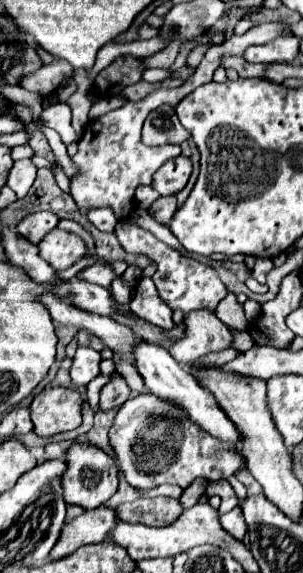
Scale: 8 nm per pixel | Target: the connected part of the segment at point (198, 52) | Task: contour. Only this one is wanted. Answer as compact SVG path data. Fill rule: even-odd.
M209 41L207 44L197 46L192 52L189 54L186 65L195 69L198 64L201 62L204 54L206 51L212 46L213 44Z

